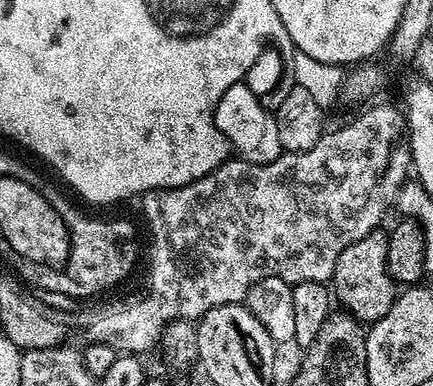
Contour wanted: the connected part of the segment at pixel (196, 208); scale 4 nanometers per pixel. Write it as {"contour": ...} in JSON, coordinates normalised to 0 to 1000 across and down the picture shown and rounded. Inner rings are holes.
{"contour":[[[868,269],[852,275],[864,275],[864,280],[829,293],[808,321],[797,321],[790,332],[774,334],[771,342],[769,334],[753,337],[737,358],[737,368],[727,368],[727,378],[718,378],[714,394],[651,394],[649,404],[635,409],[635,420],[624,425],[582,425],[554,409],[531,409],[497,440],[487,440],[487,451],[478,451],[450,472],[432,472],[411,487],[367,487],[333,500],[335,560],[344,567],[346,596],[353,598],[353,676],[344,684],[344,767],[316,780],[298,798],[279,798],[233,816],[229,839],[203,855],[206,873],[201,876],[231,891],[279,896],[286,915],[321,922],[328,920],[326,912],[339,912],[351,899],[356,904],[370,889],[374,855],[383,837],[400,829],[450,834],[478,803],[487,803],[497,793],[559,785],[570,751],[580,751],[580,741],[589,741],[589,731],[598,731],[607,720],[628,715],[654,720],[654,731],[674,738],[700,731],[751,736],[767,728],[774,679],[783,679],[783,658],[792,658],[792,648],[801,648],[801,637],[811,637],[811,627],[829,627],[829,617],[873,598],[882,588],[880,567],[887,565],[889,547],[910,536],[919,492],[940,474],[942,456],[935,453],[947,453],[949,446],[935,303],[928,282],[919,272],[915,280],[908,269]]]}

